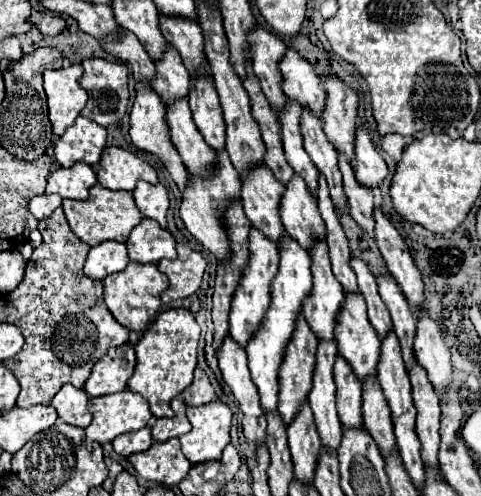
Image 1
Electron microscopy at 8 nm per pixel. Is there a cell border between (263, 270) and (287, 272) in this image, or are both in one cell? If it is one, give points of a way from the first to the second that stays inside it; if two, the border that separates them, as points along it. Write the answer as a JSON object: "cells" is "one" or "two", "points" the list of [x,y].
{"cells":"two","points":[[260,325],[271,301],[271,289],[269,286],[272,284],[273,278],[276,277],[279,267],[277,244]]}

